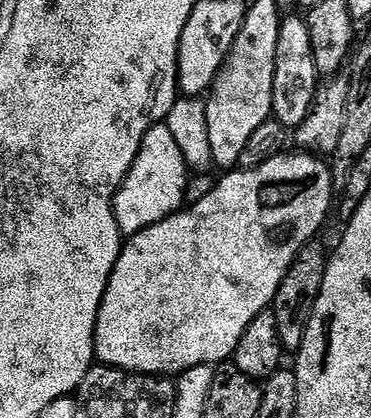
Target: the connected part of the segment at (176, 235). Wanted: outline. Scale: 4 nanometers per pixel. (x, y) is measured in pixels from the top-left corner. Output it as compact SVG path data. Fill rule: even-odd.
M301 149L295 152L295 155L289 155L289 153L273 155L259 167L227 170L223 174L226 176L203 199L196 200L194 204L191 202L185 209L140 233L129 236L123 242L122 252L116 261L114 272L102 298L94 330L94 353L105 366L117 367L119 371L135 371L137 375L177 377L193 367L221 365L233 356L235 349L240 345L240 337L244 337L244 329L248 329L248 325L256 321L258 314L273 304L276 293L280 289L280 281L284 281L288 269L294 263L294 258L302 252L305 243L311 242L317 236L314 234L325 225L326 214L330 211L330 202L333 199L335 202L336 199L331 164L317 154L307 153Z

